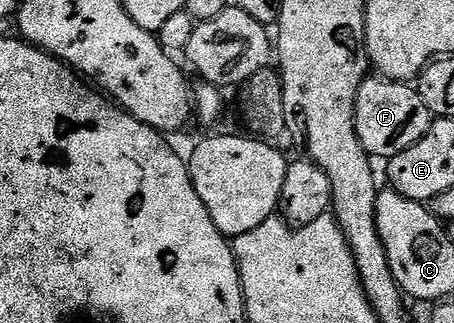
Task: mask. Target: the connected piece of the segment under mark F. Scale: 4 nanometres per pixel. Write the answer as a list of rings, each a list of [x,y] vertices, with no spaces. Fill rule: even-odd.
[[[368,76],[357,92],[357,136],[372,159],[386,160],[397,156],[397,152],[405,152],[405,148],[417,144],[417,140],[427,134],[432,121],[432,112],[414,85],[393,82],[382,76]]]

